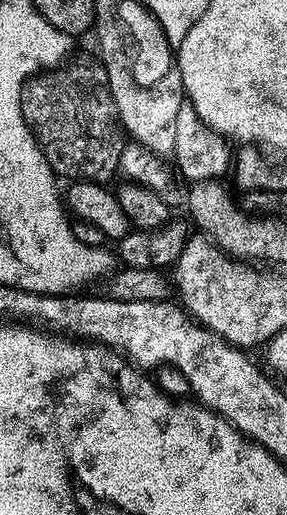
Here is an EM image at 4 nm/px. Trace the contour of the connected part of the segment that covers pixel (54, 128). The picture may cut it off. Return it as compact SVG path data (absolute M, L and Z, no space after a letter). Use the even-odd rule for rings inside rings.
M69 61L67 64L61 65L59 68L49 69L47 72L37 72L24 83L24 87L20 93L22 116L26 120L30 132L35 134L36 143L39 144L40 150L46 156L46 160L50 164L53 174L59 176L61 179L68 178L67 180L71 180L72 182L98 182L108 184L111 183L110 180L112 177L117 177L120 169L120 148L122 145L122 139L120 139L120 136L122 137L122 127L119 114L115 108L114 97L111 95L110 88L108 87L108 72L99 61L71 62Z

